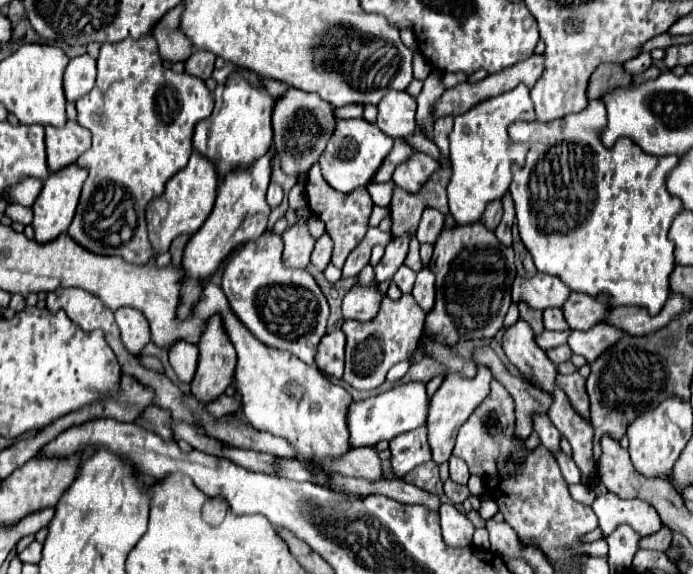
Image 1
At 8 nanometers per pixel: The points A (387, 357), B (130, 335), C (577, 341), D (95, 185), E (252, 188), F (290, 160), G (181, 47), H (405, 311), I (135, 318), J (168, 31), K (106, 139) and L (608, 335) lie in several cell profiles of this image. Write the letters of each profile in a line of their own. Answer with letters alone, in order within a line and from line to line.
A H
B I
C L
D K
E
F
G J

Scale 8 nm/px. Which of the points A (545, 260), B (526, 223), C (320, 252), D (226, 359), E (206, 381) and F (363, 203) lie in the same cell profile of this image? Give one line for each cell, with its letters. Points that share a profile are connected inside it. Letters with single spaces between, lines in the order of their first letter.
A B
C
D E
F

